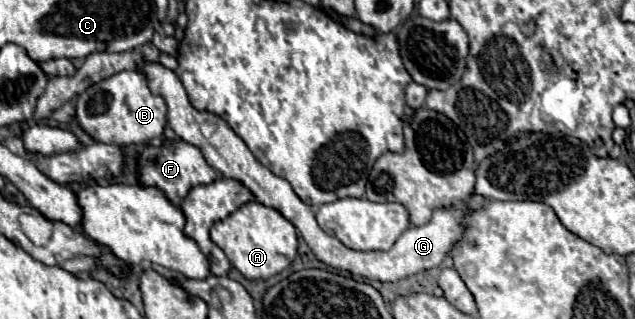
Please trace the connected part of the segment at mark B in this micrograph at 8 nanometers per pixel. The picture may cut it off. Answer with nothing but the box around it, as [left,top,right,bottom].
[73,70,167,146]

